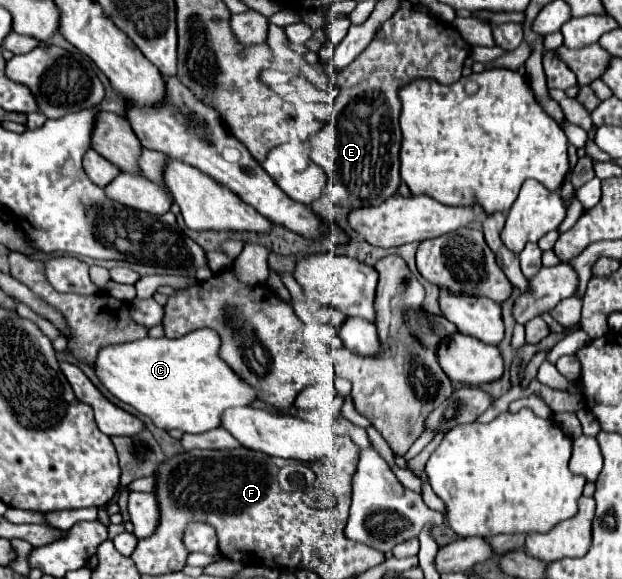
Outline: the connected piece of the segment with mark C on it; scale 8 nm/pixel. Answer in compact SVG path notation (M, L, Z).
M196 329L180 339L144 337L140 341L104 345L94 361L94 371L100 383L114 397L132 405L142 415L150 417L156 427L166 431L180 429L184 433L204 433L220 425L220 413L224 409L248 405L250 401L256 399L256 391L250 385L244 385L240 377L232 375L232 369L228 369L228 365L224 365L224 361L218 357L218 347L220 335L216 335L216 331L212 329Z

